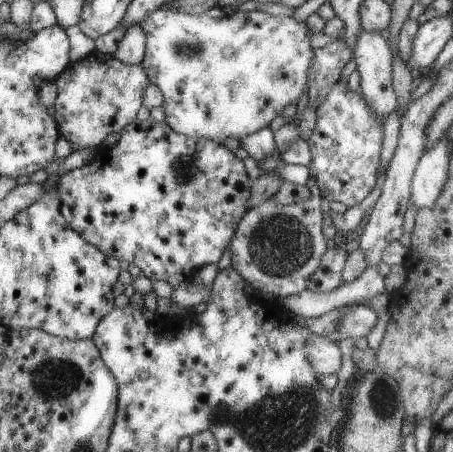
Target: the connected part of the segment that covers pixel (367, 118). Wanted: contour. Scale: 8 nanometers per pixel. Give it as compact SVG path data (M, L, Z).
M339 80L335 83L314 110L316 116L315 130L306 140L310 152L310 163L307 168L309 176L315 179L320 190L320 196L325 196L329 202L335 200L349 207L354 204L357 205L376 185L382 124L381 121L377 121L372 116L360 92L358 90L351 92L347 89L346 83L341 82L347 82L347 80Z

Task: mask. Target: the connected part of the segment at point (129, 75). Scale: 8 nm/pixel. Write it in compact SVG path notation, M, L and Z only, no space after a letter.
M97 52L88 54L72 62L65 70L62 70L53 80L57 95L54 99L53 108L59 135L66 138L71 144L80 146L81 149L101 146L101 142L110 132L120 132L126 124L135 119L135 114L141 108L143 90L149 84L147 75L141 65L126 65L119 62L115 57Z

